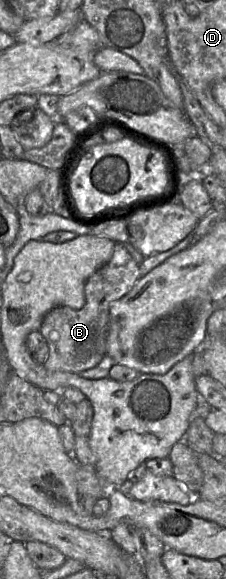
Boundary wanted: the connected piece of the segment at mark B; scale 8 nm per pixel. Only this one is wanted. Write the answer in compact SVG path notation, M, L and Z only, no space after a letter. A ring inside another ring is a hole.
M115 243L109 262L85 282L84 306L79 310L55 307L45 315L39 329L49 347L49 357L44 368L48 371L80 374L96 367L106 356L110 304L129 293L140 278L139 265L123 244Z

